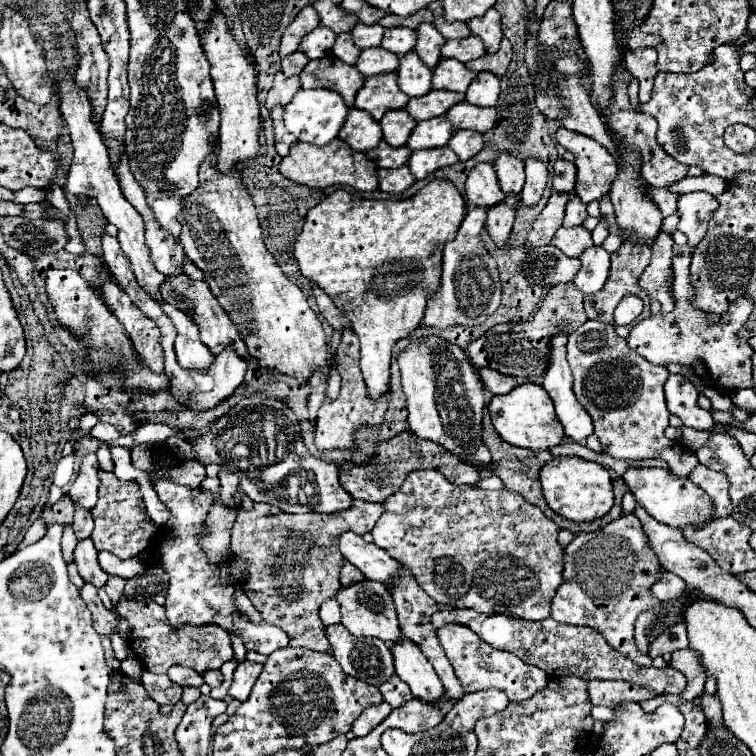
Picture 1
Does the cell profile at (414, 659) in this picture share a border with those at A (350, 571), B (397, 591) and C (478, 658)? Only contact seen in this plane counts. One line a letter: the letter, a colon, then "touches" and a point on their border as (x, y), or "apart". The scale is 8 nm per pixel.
A: apart
B: touches (426, 660)
C: apart

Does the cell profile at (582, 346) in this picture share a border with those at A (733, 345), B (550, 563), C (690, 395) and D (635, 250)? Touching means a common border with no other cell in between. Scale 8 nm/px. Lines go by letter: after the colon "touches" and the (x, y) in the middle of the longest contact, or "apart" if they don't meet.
A: touches (641, 355)
B: apart
C: touches (664, 395)
D: touches (601, 321)

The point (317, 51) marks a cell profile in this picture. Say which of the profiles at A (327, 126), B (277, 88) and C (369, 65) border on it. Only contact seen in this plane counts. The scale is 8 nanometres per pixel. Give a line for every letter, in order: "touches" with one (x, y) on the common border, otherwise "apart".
A: apart
B: apart
C: apart

